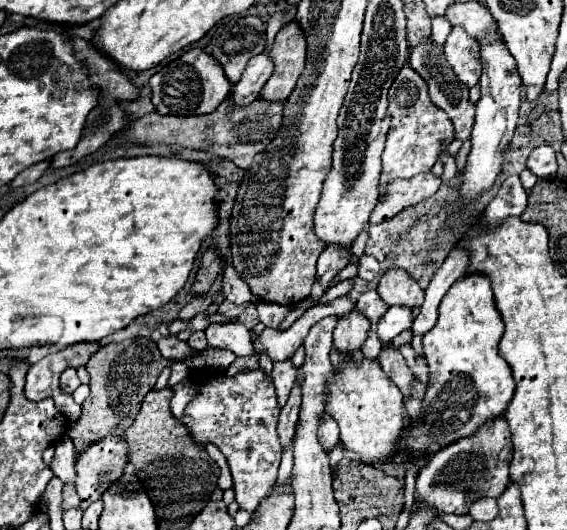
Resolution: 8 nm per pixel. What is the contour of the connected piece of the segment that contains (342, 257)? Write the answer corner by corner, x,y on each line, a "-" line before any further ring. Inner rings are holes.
327,246
323,250
323,254
319,256
319,264
317,264
317,280
321,282
321,286
327,290
329,282
333,280
333,276
343,270
349,262
351,262
353,254
349,248
339,248
339,246

